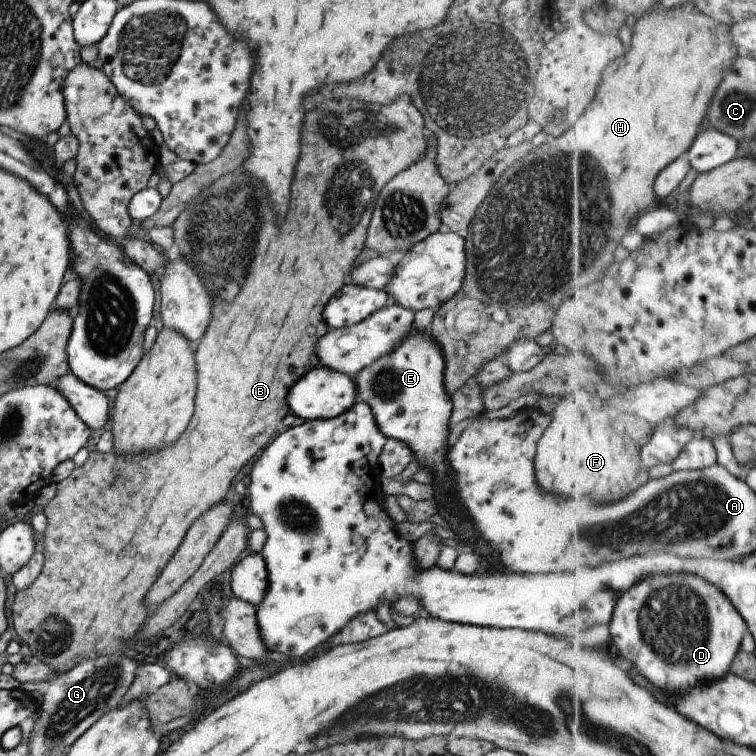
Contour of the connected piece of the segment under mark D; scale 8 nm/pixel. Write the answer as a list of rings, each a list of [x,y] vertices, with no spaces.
[[[698,573],[647,576],[647,579],[635,584],[618,601],[612,634],[622,654],[632,660],[638,670],[658,688],[664,686],[668,692],[691,691],[691,688],[699,687],[699,684],[723,679],[731,672],[748,634],[749,624],[742,614],[732,604],[727,592],[712,581],[703,579]]]

